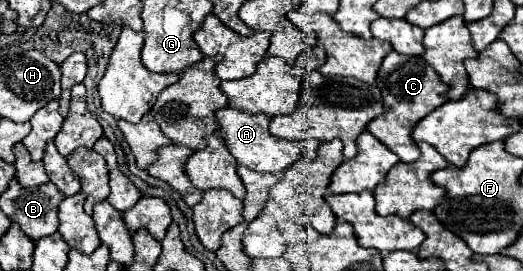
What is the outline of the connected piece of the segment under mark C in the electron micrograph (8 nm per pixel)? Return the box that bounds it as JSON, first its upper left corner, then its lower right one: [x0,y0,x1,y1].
[366,50,446,162]

